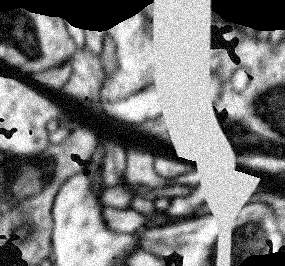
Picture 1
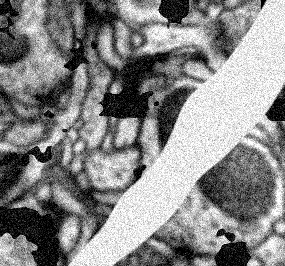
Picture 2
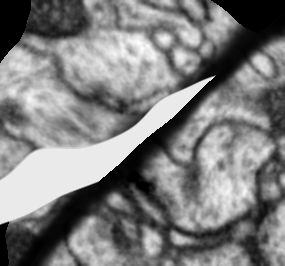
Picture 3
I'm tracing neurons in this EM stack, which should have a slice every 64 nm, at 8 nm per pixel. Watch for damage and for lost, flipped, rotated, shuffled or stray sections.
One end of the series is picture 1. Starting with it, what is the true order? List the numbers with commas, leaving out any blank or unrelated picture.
1, 3, 2

